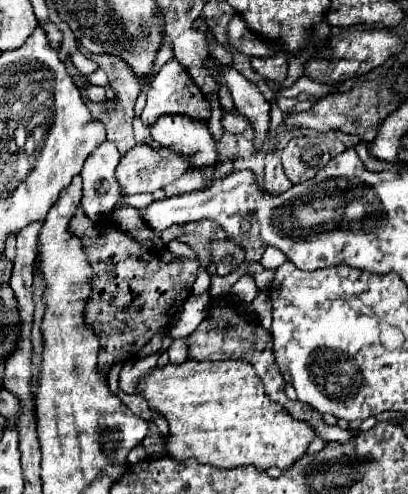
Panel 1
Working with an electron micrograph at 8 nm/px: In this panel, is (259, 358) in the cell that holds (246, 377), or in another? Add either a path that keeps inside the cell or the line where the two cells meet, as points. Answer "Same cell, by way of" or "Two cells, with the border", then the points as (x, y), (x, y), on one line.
Two cells, with the border (195, 360), (250, 362), (256, 369), (256, 374), (263, 380), (266, 394), (268, 394), (270, 400), (278, 402), (289, 412)

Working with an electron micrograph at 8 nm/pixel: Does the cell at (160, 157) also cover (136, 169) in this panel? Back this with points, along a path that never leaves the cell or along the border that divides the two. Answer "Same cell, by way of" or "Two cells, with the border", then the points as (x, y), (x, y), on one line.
Same cell, by way of (147, 160)

